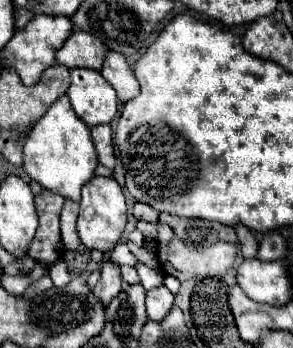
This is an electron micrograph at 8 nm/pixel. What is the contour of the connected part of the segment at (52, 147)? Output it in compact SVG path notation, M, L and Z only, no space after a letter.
M63 94L29 130L23 144L23 168L25 172L37 180L43 188L61 194L63 198L71 198L79 202L81 188L87 180L93 178L97 166L95 146L89 134L89 126L75 116L69 96Z

